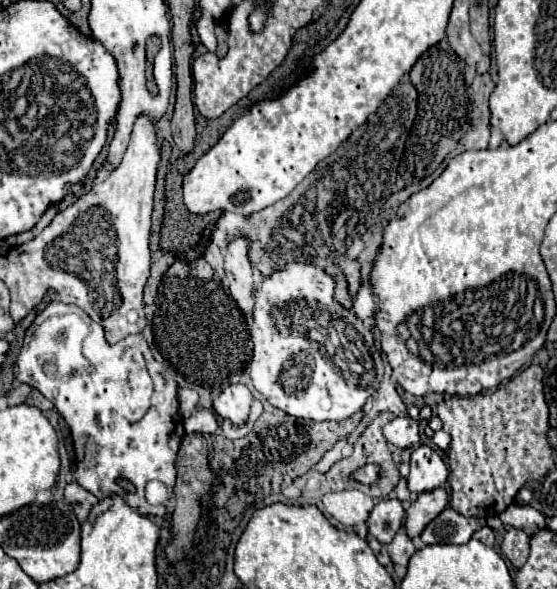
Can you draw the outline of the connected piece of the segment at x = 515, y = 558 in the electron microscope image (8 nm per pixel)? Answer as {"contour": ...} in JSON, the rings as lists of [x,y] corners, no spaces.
{"contour":[[[511,528],[501,544],[501,552],[509,558],[509,562],[513,564],[513,568],[521,568],[527,562],[529,556],[529,536],[523,530]]]}

